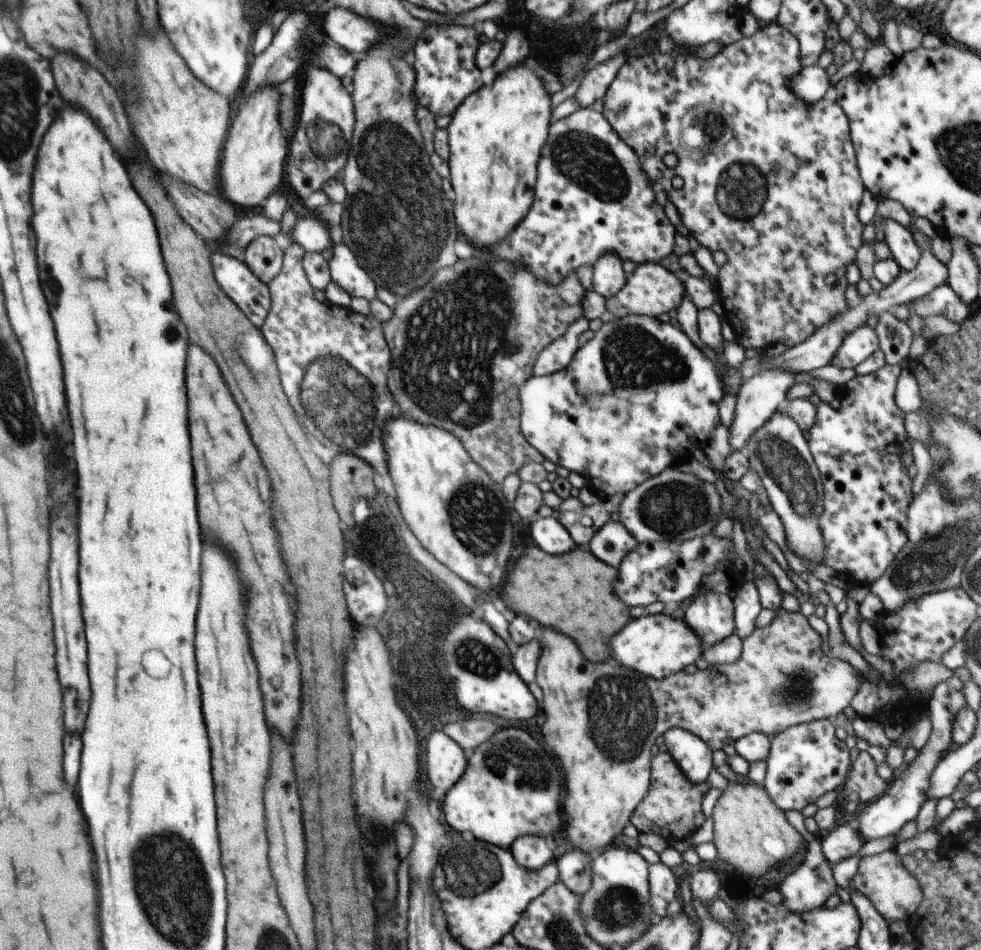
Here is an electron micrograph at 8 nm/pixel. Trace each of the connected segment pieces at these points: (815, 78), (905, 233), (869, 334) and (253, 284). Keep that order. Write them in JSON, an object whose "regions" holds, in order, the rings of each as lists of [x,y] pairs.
{"regions":[[[[818,65],[802,68],[789,82],[791,92],[806,105],[820,101],[830,86],[825,71]]],[[[883,220],[884,242],[891,251],[891,258],[901,271],[912,271],[919,264],[922,250],[916,245],[911,230],[894,220]]],[[[866,325],[856,328],[841,343],[832,363],[842,369],[856,369],[866,358],[879,350],[875,330]]],[[[212,251],[215,280],[246,314],[260,327],[271,308],[269,287],[261,282],[242,261],[220,251]]]]}

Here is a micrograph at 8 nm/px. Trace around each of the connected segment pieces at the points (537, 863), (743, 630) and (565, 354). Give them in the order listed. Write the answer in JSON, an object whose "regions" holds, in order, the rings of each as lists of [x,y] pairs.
{"regions":[[[[521,835],[509,848],[519,866],[536,870],[556,858],[544,837]]],[[[745,582],[738,591],[738,595],[733,599],[735,614],[735,629],[737,636],[744,640],[756,626],[755,621],[760,612],[763,610],[759,602],[757,587],[754,582]]],[[[582,316],[563,336],[541,350],[533,367],[533,375],[550,375],[566,369],[579,350],[579,336],[587,330],[589,330],[589,321]]]]}

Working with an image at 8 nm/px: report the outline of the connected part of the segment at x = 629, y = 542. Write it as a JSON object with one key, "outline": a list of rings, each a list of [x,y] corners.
{"outline":[[[609,521],[592,536],[589,544],[598,560],[618,569],[638,542],[620,522]]]}

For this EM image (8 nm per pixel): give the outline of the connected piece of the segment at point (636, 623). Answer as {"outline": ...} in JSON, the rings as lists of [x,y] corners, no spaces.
{"outline":[[[661,614],[632,618],[607,644],[609,656],[618,665],[632,668],[632,671],[655,680],[663,680],[684,671],[686,666],[695,664],[701,658],[704,650],[699,637],[695,636],[682,619]]]}

